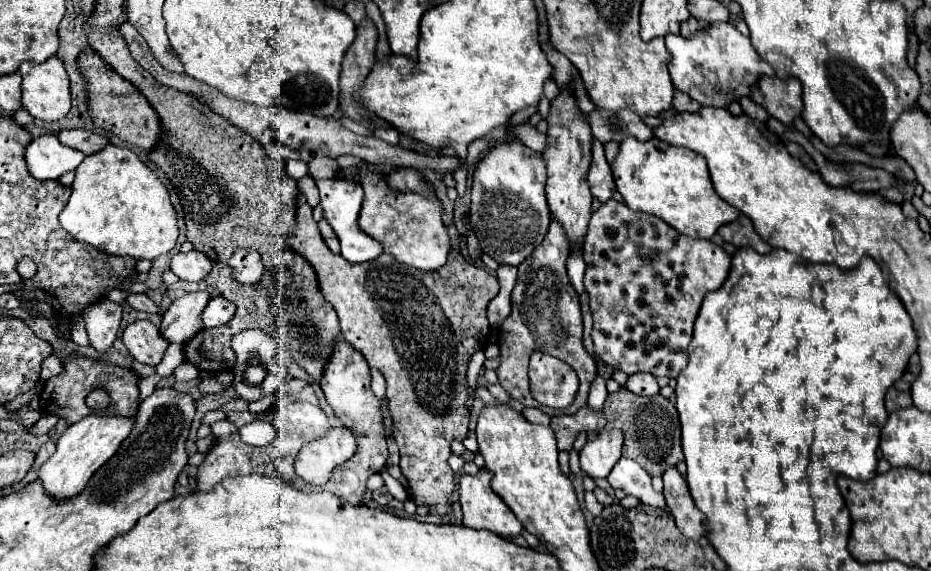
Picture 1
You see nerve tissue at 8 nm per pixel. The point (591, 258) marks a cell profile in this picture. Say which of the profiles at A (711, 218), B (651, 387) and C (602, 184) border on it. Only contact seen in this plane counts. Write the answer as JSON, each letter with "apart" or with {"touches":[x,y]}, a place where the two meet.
{"A":{"touches":[662,220]},"B":{"touches":[644,372]},"C":{"touches":[609,198]}}

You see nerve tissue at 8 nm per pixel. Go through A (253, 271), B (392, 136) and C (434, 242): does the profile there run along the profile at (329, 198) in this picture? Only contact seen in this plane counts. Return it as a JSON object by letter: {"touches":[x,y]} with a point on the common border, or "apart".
{"A":"apart","B":"apart","C":{"touches":[358,223]}}

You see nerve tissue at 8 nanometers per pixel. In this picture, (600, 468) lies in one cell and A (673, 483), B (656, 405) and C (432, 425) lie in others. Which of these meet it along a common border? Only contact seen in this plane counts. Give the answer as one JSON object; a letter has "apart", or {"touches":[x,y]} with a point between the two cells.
{"A":"apart","B":{"touches":[623,437]},"C":"apart"}

